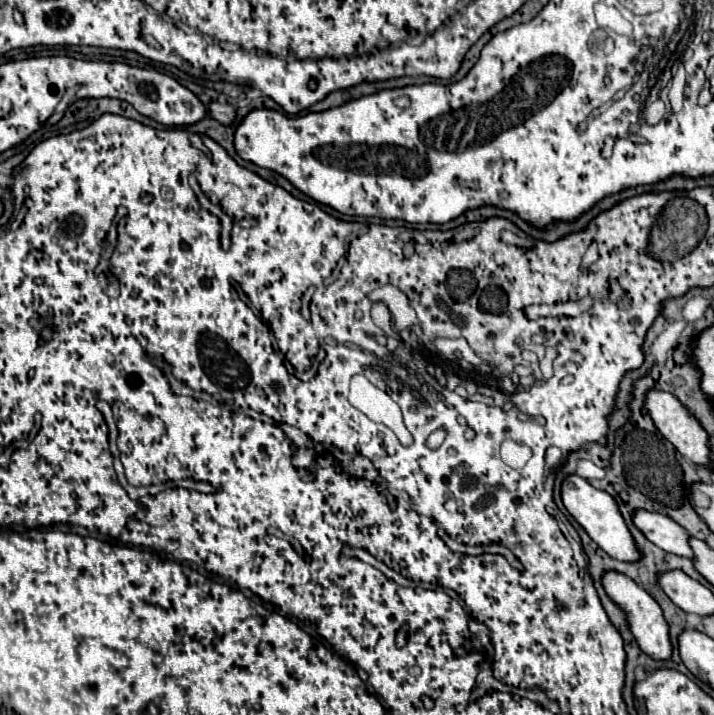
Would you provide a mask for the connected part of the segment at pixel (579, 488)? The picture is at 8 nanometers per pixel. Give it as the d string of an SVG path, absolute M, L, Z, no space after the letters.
M570 475L562 483L562 501L564 501L566 509L570 511L570 515L586 529L586 533L592 537L592 541L596 541L610 557L614 557L618 561L626 561L626 563L636 563L642 559L642 551L636 547L636 541L612 495L592 487L586 479L582 479L578 475Z

